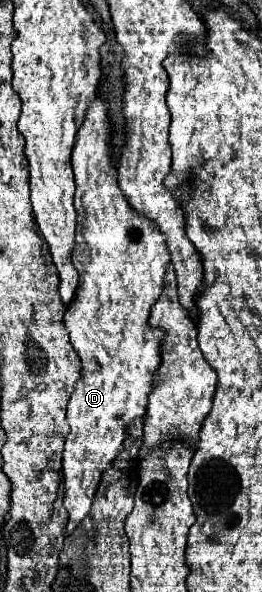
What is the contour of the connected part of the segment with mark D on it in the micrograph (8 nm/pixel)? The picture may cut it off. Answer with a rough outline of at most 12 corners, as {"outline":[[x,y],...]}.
{"outline":[[102,88],[76,132],[64,314],[72,532],[146,414],[166,238],[118,186]]}

